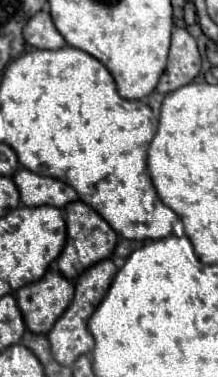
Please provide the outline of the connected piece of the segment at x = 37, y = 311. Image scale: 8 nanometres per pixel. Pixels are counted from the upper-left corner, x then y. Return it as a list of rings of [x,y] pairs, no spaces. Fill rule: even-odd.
[[[46,271],[40,281],[28,283],[16,291],[16,301],[24,323],[34,333],[48,333],[54,321],[70,305],[74,285],[58,271]]]

